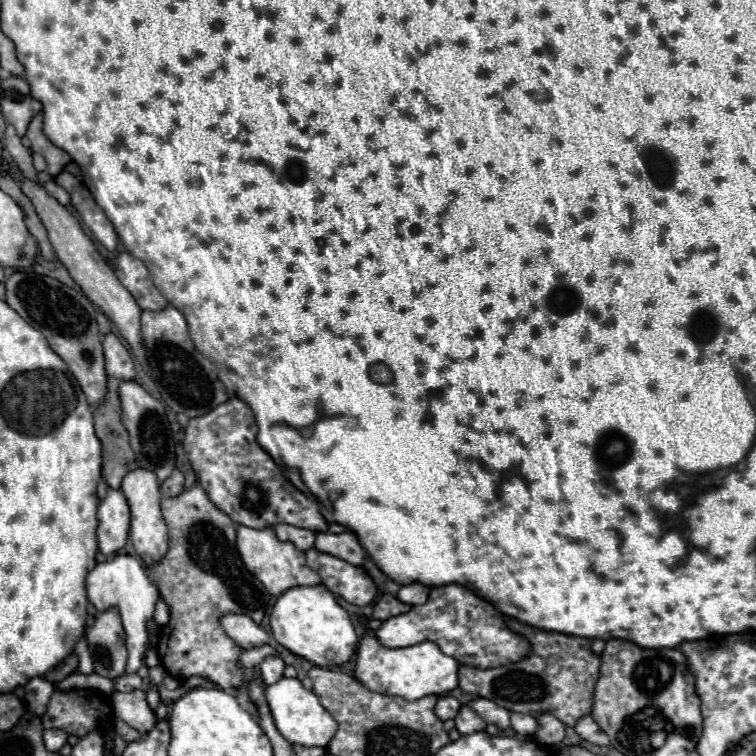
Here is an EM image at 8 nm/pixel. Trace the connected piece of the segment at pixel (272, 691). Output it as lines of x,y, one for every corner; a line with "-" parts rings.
280,678
272,686
266,686
266,698
272,710
272,718
280,734
290,744
302,744
302,746
322,746
326,748
328,742
334,738
338,726
334,718
328,714
328,710
320,704
314,692
306,690
298,678

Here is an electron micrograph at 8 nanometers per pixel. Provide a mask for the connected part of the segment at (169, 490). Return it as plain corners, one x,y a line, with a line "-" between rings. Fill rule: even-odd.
176,468
176,470
172,472
172,476
162,482
162,492
164,492
164,496
170,496
170,498
172,498
172,496
178,496
178,494
182,492
182,484
184,484
184,474

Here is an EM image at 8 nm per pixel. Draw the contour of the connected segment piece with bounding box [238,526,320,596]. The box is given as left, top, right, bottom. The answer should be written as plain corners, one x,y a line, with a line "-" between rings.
238,526
238,552
248,568
272,596
284,594
284,590
290,590
292,586
318,586
320,576
306,566
306,556
304,552
298,552
296,546
290,542
280,542
274,534
272,528
248,528
248,526

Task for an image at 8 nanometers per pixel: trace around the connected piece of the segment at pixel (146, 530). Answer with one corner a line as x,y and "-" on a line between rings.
144,468
130,470
122,480
122,492
130,504
130,514
132,514
130,540
136,548
136,552
140,554
140,558
144,560
144,564
154,566
156,562
160,562
160,558
164,558
164,554
168,550
168,528
162,518
162,508
160,508
162,494
158,488
156,474
152,474
150,470
144,470

